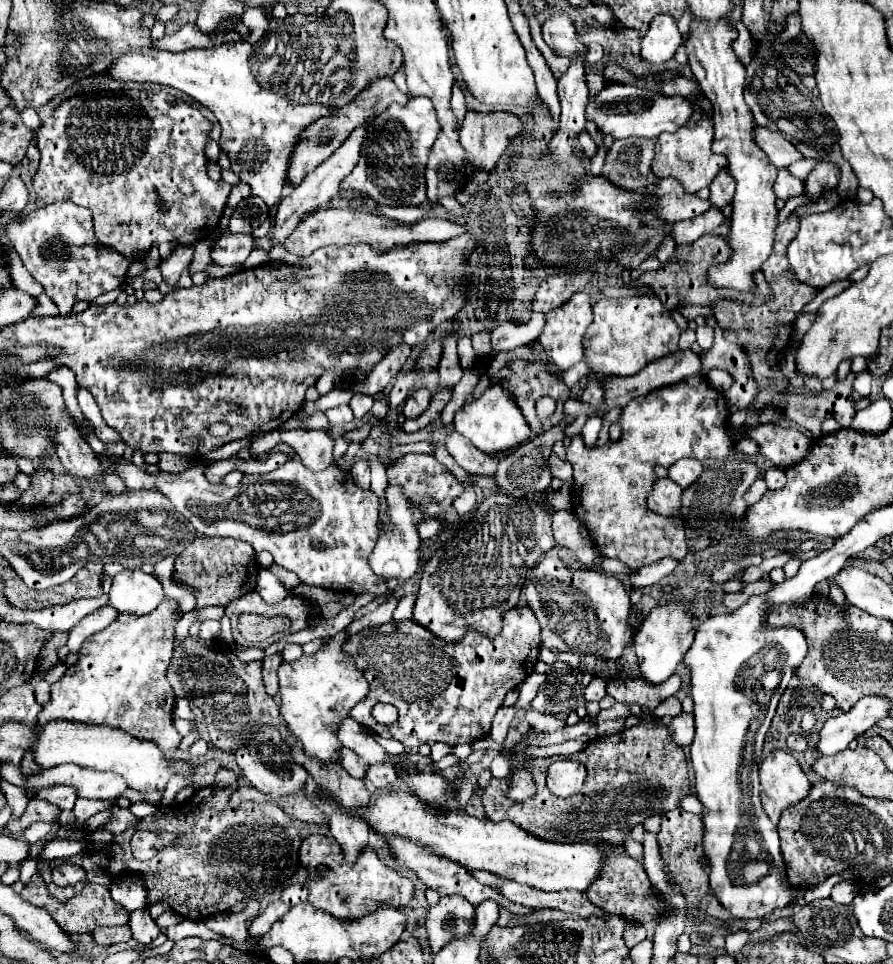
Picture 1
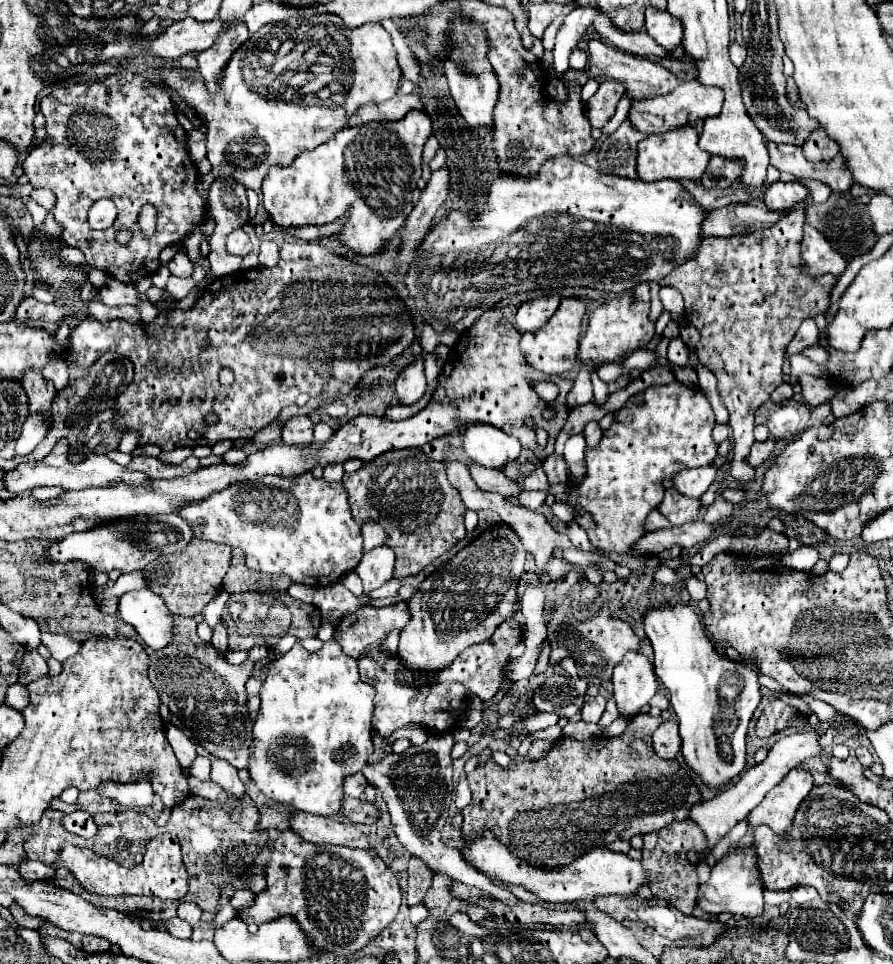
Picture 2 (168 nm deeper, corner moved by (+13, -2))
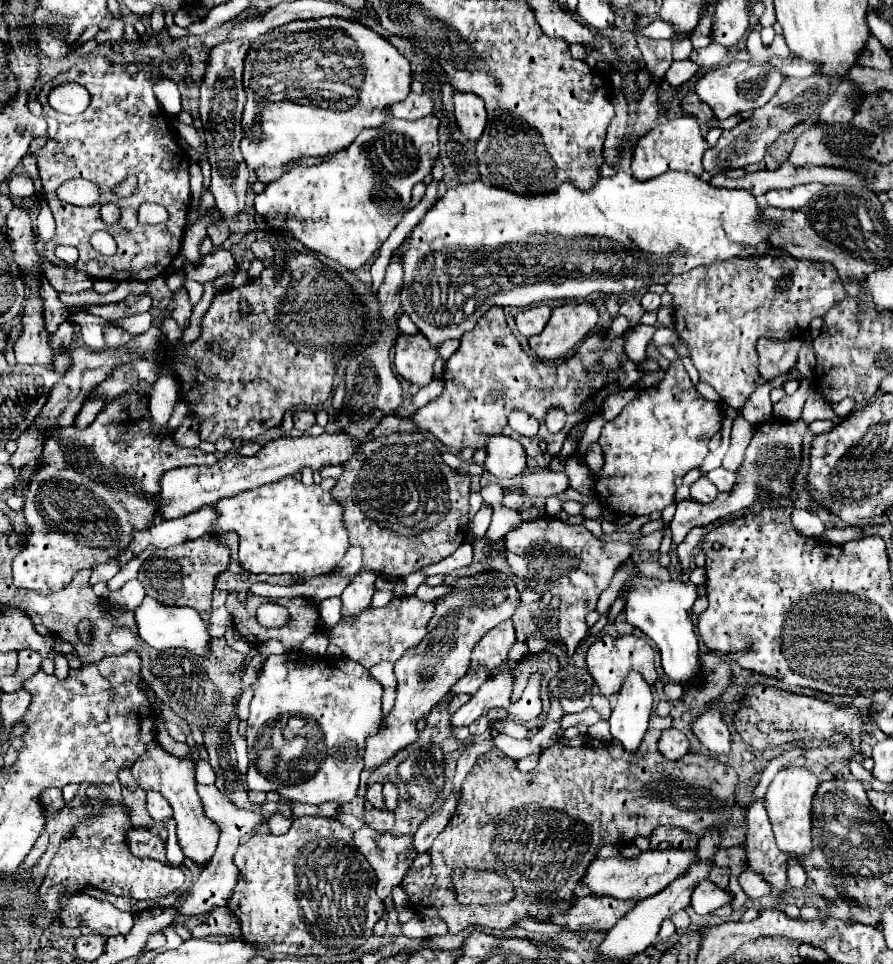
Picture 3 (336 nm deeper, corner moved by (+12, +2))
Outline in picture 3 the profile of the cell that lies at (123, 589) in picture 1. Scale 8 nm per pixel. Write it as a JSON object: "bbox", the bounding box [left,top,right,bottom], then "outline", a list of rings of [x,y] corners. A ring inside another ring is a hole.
{"bbox":[136,598,210,656],"outline":[[[144,598],[144,602],[136,608],[136,622],[140,630],[140,638],[150,644],[154,650],[170,650],[170,648],[184,648],[194,652],[196,656],[210,656],[210,632],[208,622],[200,618],[200,612],[192,608],[178,608],[178,606],[164,606],[154,598]]]}

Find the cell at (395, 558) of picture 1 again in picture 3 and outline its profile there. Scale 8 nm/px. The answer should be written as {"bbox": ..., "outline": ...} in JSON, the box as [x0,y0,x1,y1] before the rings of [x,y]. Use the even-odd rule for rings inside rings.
{"bbox":[342,572,376,620],"outline":[[[360,572],[356,578],[344,588],[342,600],[342,620],[344,618],[358,618],[364,610],[370,608],[370,600],[374,594],[376,572]]]}

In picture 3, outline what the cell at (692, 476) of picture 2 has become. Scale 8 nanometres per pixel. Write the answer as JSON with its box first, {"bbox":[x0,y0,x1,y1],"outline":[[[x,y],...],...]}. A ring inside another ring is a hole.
{"bbox":[690,478,718,504],"outline":[[[698,478],[690,486],[690,498],[700,504],[710,504],[710,500],[716,500],[716,494],[718,494],[718,490],[708,478]]]}

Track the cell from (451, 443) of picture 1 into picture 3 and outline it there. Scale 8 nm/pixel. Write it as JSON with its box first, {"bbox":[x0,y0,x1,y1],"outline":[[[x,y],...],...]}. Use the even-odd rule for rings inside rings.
{"bbox":[520,468,568,498],"outline":[[[548,468],[532,472],[532,474],[524,474],[524,484],[520,486],[520,492],[524,496],[532,496],[532,498],[548,498],[548,496],[556,496],[560,492],[564,492],[568,488],[568,476],[564,472],[552,472]]]}

